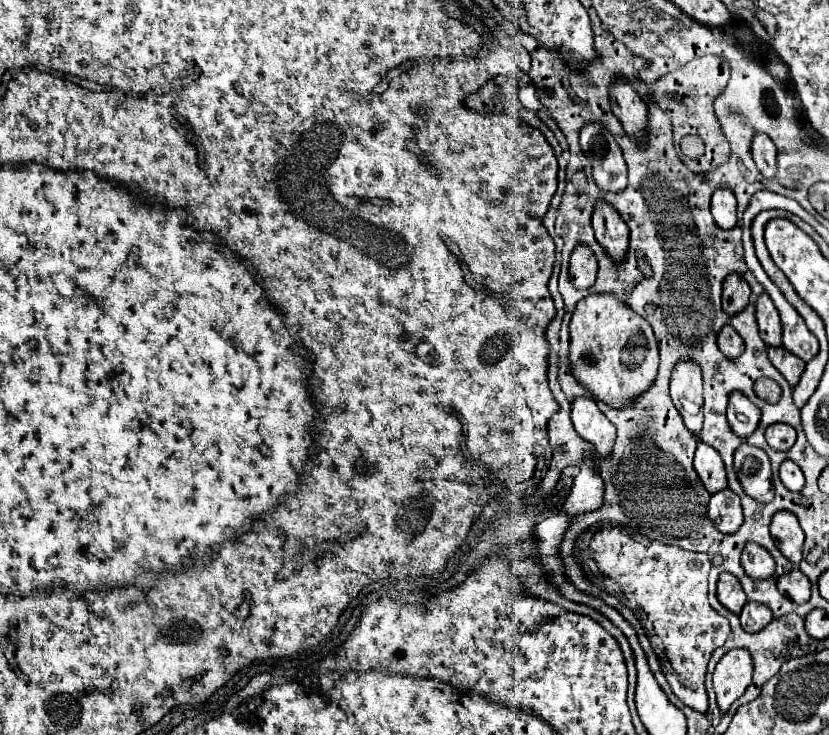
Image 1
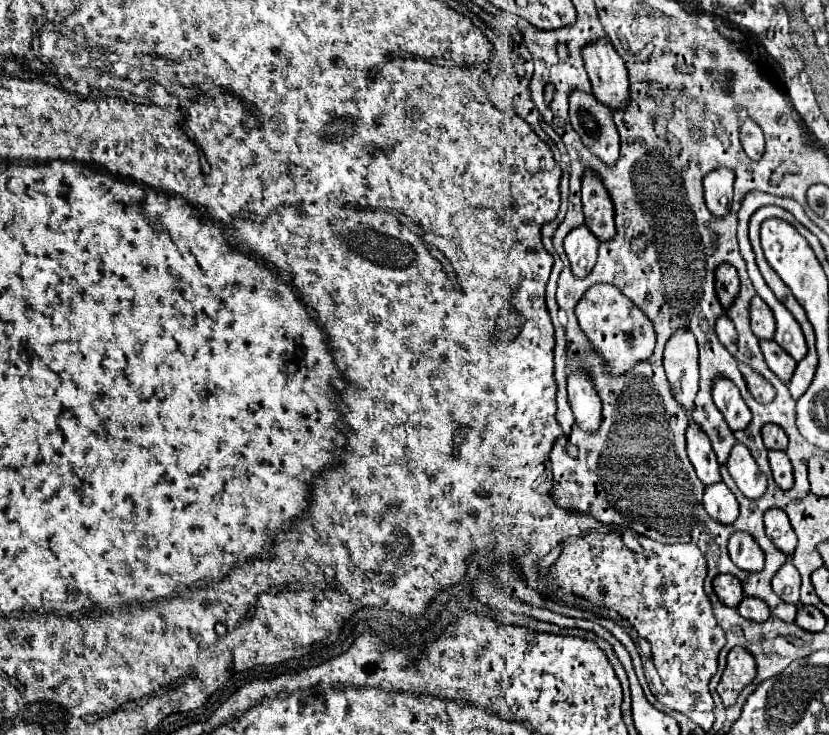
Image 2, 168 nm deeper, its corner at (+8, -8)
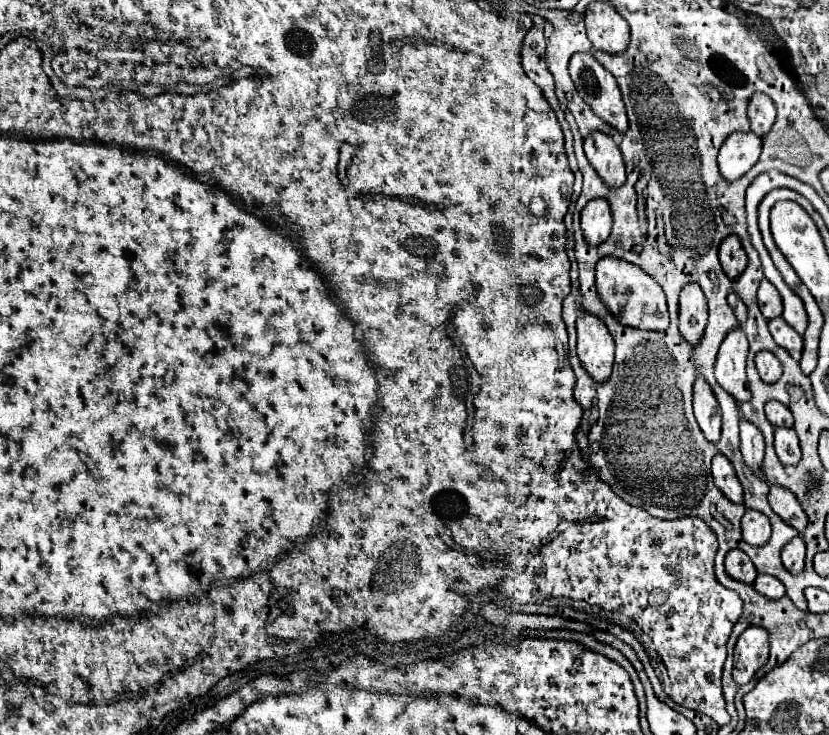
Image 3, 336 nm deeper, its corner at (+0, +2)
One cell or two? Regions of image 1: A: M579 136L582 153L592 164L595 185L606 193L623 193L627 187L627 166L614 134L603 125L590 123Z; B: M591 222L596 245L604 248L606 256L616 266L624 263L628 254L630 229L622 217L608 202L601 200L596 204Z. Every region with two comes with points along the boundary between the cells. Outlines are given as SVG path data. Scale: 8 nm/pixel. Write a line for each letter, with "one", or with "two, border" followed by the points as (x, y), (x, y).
A: one
B: one

